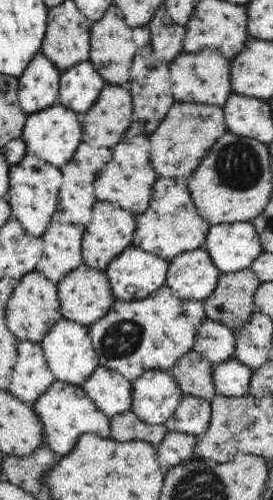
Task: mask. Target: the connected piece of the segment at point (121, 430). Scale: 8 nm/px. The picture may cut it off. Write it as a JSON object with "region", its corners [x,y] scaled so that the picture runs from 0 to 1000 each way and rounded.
{"region":[[[484,820],[403,834],[403,846],[403,876],[429,884],[516,880],[575,892],[619,864],[604,850],[546,848]]]}

